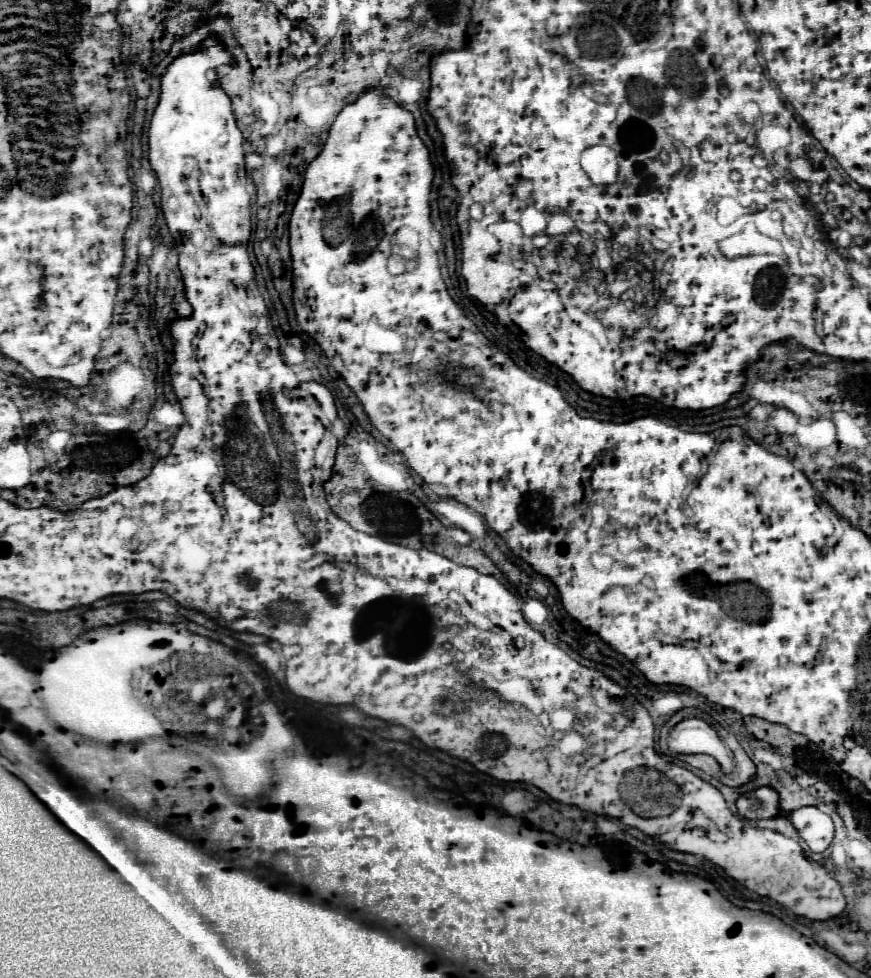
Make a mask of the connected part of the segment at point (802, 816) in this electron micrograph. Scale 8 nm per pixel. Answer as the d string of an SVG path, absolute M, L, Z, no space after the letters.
M800 807L790 811L786 817L814 853L826 851L834 837L834 823L826 813L818 807Z

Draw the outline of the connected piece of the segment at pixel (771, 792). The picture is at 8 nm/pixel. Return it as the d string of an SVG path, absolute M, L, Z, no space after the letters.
M758 787L752 793L738 795L736 809L746 819L774 819L782 813L778 791L772 787Z

